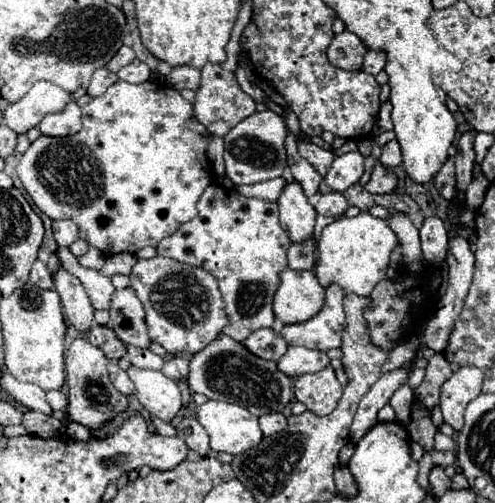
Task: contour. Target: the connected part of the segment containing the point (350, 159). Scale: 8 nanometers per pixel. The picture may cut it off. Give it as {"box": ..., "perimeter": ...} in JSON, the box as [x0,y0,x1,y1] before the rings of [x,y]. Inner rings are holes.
{"box":[319,151,363,193],"perimeter":[[[353,151],[353,153],[345,153],[345,155],[339,155],[325,179],[321,181],[319,185],[319,193],[333,193],[333,191],[345,191],[347,187],[359,183],[363,175],[363,155],[359,151]]]}

